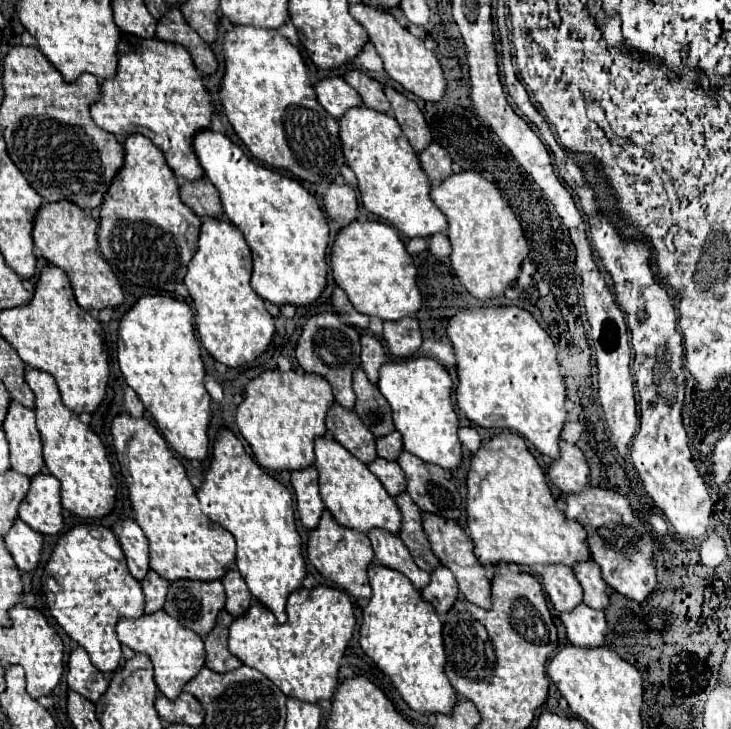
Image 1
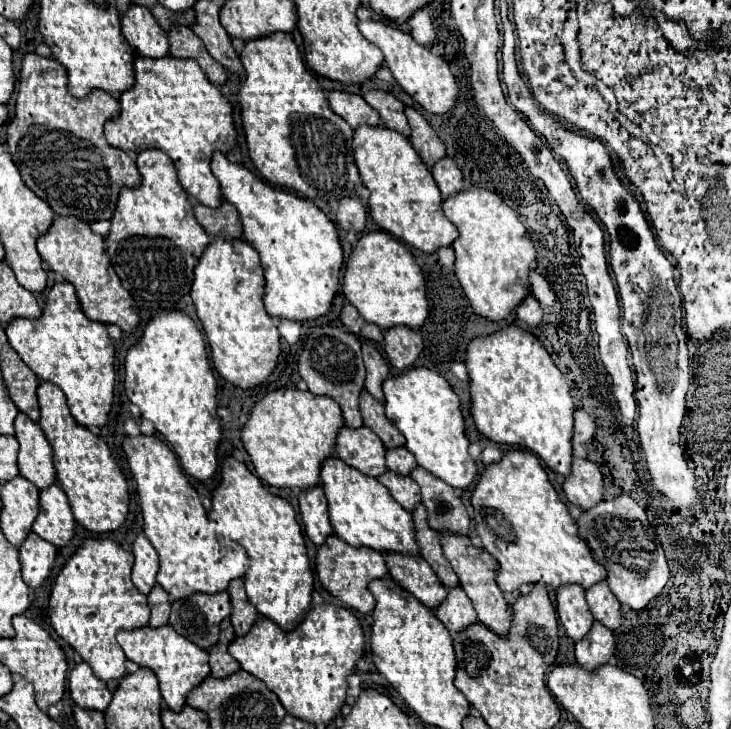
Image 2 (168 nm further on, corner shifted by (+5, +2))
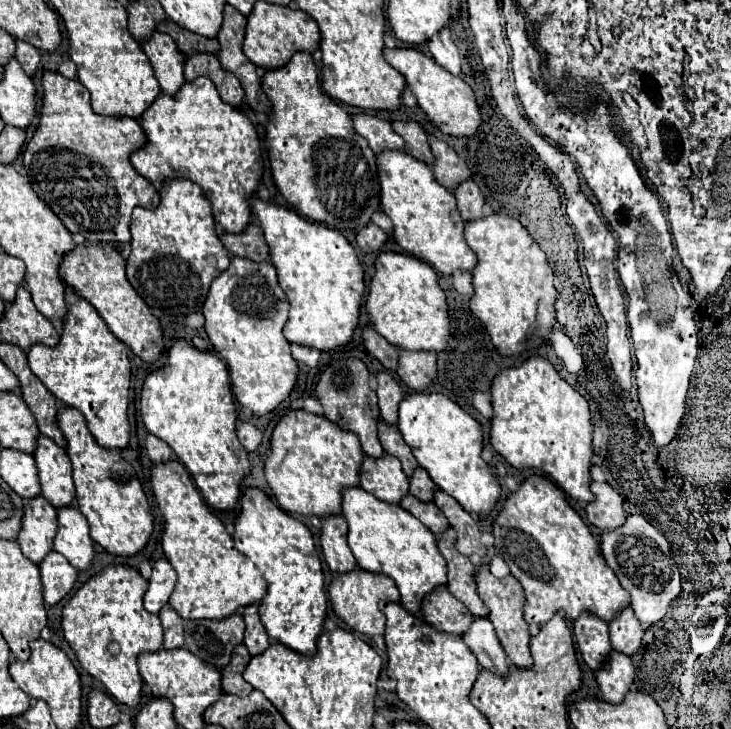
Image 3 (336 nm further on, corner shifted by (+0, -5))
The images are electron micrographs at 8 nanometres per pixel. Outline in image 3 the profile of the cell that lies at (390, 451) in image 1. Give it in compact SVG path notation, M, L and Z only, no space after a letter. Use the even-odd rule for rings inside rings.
M417 467L417 471L413 471L413 475L409 477L409 493L421 501L431 501L433 489L435 489L435 483L429 479L427 471L423 467Z

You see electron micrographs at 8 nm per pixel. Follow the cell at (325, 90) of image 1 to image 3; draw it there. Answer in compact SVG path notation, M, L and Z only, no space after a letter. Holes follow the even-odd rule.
M355 115L353 129L367 139L375 153L383 149L405 149L405 141L391 129L391 123L375 115Z

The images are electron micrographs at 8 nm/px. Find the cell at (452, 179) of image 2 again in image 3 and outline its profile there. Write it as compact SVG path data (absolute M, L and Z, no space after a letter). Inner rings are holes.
M473 179L461 181L455 189L453 195L457 199L457 209L463 217L463 221L471 221L477 217L483 217L483 195L479 187L475 185Z

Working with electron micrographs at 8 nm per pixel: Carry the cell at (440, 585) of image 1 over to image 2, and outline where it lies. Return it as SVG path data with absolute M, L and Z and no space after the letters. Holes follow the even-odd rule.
M460 586L448 590L448 598L440 604L440 608L436 608L434 614L442 620L442 624L450 630L452 636L478 622L476 610L472 608L472 602Z

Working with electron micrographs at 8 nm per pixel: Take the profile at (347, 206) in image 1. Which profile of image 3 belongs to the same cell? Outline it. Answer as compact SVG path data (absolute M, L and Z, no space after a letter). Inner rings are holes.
M367 223L363 229L357 231L357 245L365 253L377 253L381 249L381 245L385 243L385 239L387 239L387 233L373 223Z

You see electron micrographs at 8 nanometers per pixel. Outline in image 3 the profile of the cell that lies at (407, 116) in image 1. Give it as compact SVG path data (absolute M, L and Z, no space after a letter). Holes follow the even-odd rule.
M427 135L427 141L429 141L431 151L435 155L431 169L435 173L435 179L443 187L447 187L451 191L457 183L461 183L461 179L471 177L471 171L465 165L465 161L445 141L437 139L435 135Z

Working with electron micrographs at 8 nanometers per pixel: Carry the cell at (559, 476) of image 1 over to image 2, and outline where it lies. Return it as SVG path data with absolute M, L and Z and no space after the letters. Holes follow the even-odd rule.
M574 458L572 474L564 482L564 492L574 506L584 510L594 508L604 500L604 476L594 462Z

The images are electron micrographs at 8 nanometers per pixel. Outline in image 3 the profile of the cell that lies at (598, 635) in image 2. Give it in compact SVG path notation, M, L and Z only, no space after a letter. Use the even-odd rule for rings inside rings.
M615 649L609 653L603 667L595 671L595 679L601 689L601 695L609 703L619 703L625 697L633 677L635 677L635 667L629 655Z

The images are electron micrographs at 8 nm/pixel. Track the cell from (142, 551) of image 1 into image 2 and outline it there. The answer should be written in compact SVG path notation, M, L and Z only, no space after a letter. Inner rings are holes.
M140 534L134 542L134 568L132 568L132 582L136 584L136 588L148 596L150 588L156 586L156 572L158 572L158 552L154 550L154 546L150 544L150 540Z

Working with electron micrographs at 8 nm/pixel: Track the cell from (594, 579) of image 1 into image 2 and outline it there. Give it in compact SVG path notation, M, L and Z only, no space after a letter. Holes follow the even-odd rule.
M598 582L586 592L586 600L590 606L590 612L594 618L604 624L610 630L616 630L622 624L622 612L620 612L620 602L616 596L610 592L606 582Z

